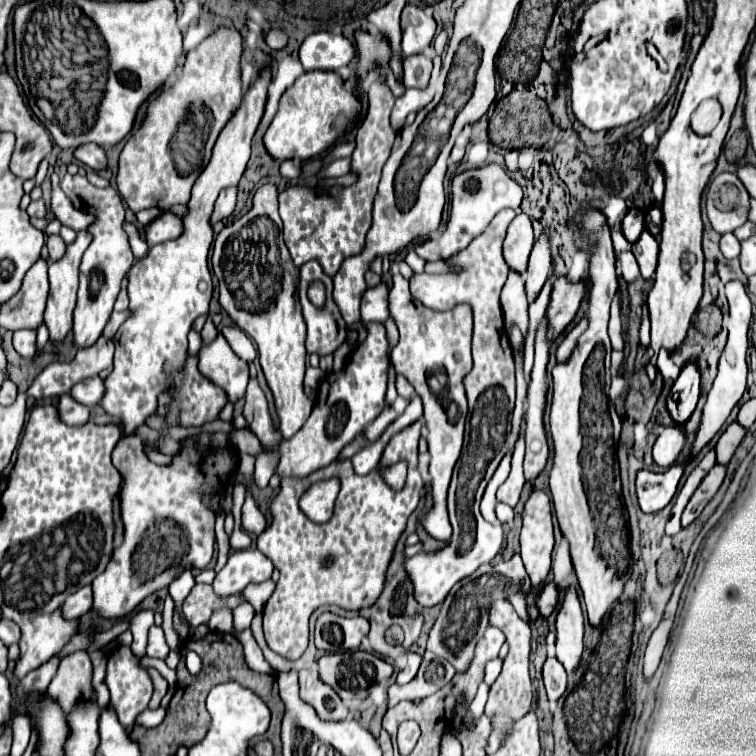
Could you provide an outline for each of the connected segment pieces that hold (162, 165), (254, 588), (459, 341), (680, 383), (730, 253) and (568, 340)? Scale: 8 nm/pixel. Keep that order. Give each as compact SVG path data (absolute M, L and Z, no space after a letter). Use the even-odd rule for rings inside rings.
M226 27L214 31L210 37L206 37L194 49L194 53L190 51L186 55L186 63L182 67L180 81L174 83L172 89L166 89L164 93L160 93L150 103L148 115L146 115L142 127L128 137L122 153L120 153L120 165L118 165L116 183L118 183L118 191L124 197L124 201L128 203L128 207L158 207L160 211L168 211L174 205L186 205L190 201L192 185L198 179L198 175L202 173L202 169L208 165L210 155L212 155L212 147L214 147L220 131L232 119L232 115L236 113L236 109L242 103L242 91L240 91L240 57L242 57L242 35L236 29L226 29ZM192 105L204 105L204 107L208 107L208 111L212 115L210 133L208 133L208 139L206 139L206 145L204 145L202 155L196 155L196 157L200 157L200 161L188 161L188 159L176 161L174 159L174 151L170 149L170 143L172 143L172 137L176 135L178 127L182 123L186 123L186 117L188 117Z
M268 579L268 581L262 581L262 583L252 583L252 585L248 585L248 587L242 591L242 595L244 595L246 601L252 603L254 609L260 613L262 607L264 607L264 601L272 595L274 587L276 587L274 581Z
M392 275L390 289L390 315L394 315L400 341L392 349L392 365L396 373L404 375L424 403L424 419L428 425L428 449L430 449L430 475L434 509L426 513L422 525L438 539L448 541L452 535L446 511L446 491L452 469L460 457L464 445L464 427L468 417L468 399L464 389L464 377L472 371L470 339L472 339L472 309L468 303L460 303L450 311L432 311L412 301L408 281L400 275Z
M686 363L682 367L682 373L672 387L672 395L676 397L676 411L670 415L678 425L682 425L696 409L696 403L700 397L700 367L698 367L698 363Z
M726 233L720 239L720 249L722 249L726 259L734 259L734 257L740 257L740 249L742 247L740 247L740 241L736 239L734 233Z
M582 317L580 323L578 323L576 327L572 327L572 329L568 331L568 335L562 339L562 343L556 347L556 361L558 361L558 363L566 363L566 361L570 359L576 343L578 343L578 337L582 335L582 331L586 331L586 323L588 323L588 319Z

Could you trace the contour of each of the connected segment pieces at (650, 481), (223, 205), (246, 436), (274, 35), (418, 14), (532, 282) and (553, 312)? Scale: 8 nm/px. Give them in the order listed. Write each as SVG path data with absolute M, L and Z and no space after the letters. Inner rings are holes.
M674 465L664 473L654 473L648 469L638 471L636 493L638 493L640 509L644 513L656 513L664 509L672 501L680 477L682 477L680 465Z
M228 187L228 189L222 191L222 195L216 199L214 211L212 211L212 215L210 215L210 223L214 225L214 223L218 223L218 221L230 217L232 211L234 211L234 207L236 207L236 187Z
M232 431L230 437L232 437L232 445L236 445L240 453L256 455L260 451L260 443L250 431Z
M270 29L268 33L266 33L266 43L268 43L268 47L272 47L272 49L282 49L284 45L286 45L286 33L282 31L282 29Z
M406 5L402 11L402 53L404 57L424 53L436 33L434 17L426 15L416 5Z
M542 233L534 243L534 249L532 249L530 261L528 261L528 269L524 273L528 301L536 299L548 273L550 273L550 235Z
M558 277L554 281L550 309L548 309L548 321L554 329L552 339L556 339L566 325L574 319L584 295L588 291L588 283L582 281L570 281L568 277Z

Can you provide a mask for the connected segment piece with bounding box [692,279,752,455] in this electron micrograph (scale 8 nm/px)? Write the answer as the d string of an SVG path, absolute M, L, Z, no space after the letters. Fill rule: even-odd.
M734 279L730 283L726 283L726 297L728 297L728 305L730 305L730 319L728 319L728 343L726 349L720 357L718 363L718 375L714 379L714 385L708 393L708 401L704 405L704 415L702 415L702 423L700 423L700 431L698 437L694 441L694 449L692 455L696 455L718 431L720 427L726 423L730 411L736 407L736 403L740 401L740 397L746 391L746 377L748 377L748 363L746 363L746 351L748 351L748 331L750 331L750 321L752 321L752 303L748 297L748 289L742 281Z

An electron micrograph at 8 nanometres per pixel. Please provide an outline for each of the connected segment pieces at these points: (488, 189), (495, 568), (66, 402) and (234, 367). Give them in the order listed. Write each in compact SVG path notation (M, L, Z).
M488 163L478 169L462 171L452 179L452 209L450 209L446 229L431 233L430 238L414 247L414 251L424 261L448 259L450 255L454 255L456 251L466 247L476 235L480 235L498 211L502 211L506 207L518 209L520 201L522 201L522 187L508 175L504 165Z
M516 553L510 561L498 561L490 565L482 565L478 571L462 579L456 587L450 589L448 599L442 603L440 617L436 619L430 637L428 637L428 651L448 659L456 671L464 671L470 665L474 655L474 647L478 639L486 631L486 609L494 599L508 599L512 607L516 607L518 615L528 623L528 595L532 593L532 583L526 575L520 555Z
M64 393L60 397L58 411L60 411L62 421L68 423L68 425L82 425L82 423L86 423L90 419L90 409L86 405L74 401L70 393Z
M218 333L212 343L202 345L198 359L202 375L222 387L232 403L244 395L248 385L248 363L232 351L222 333Z

